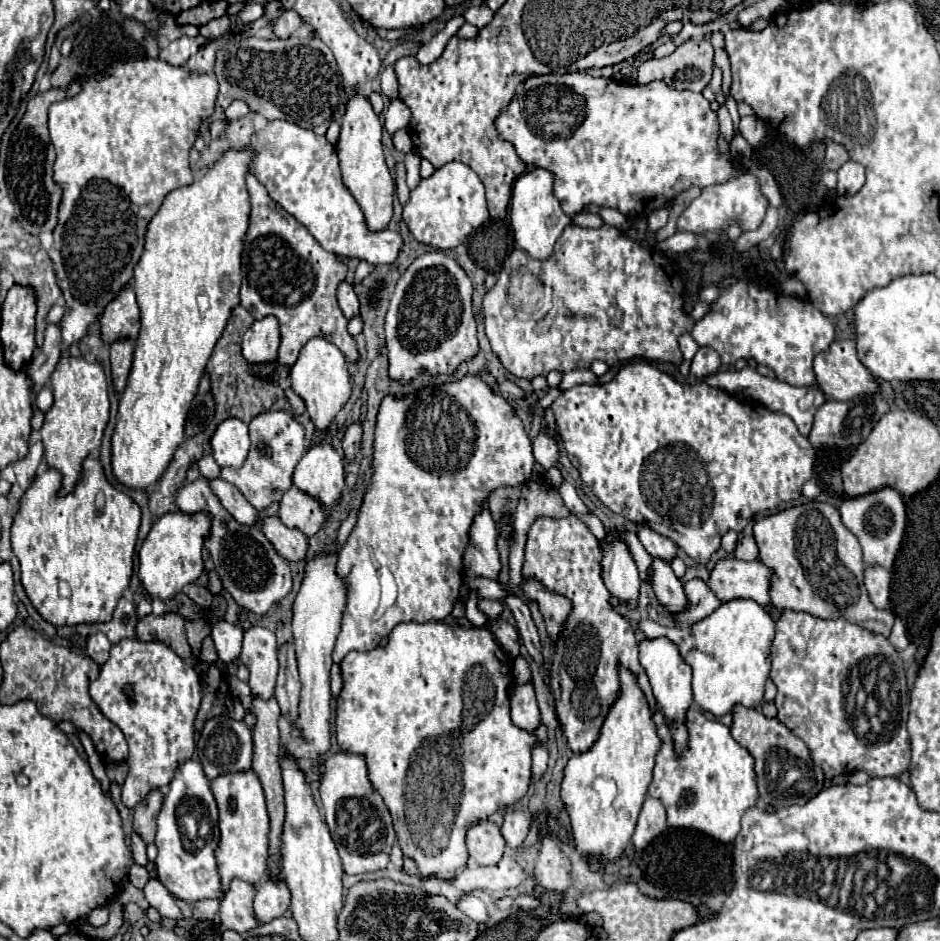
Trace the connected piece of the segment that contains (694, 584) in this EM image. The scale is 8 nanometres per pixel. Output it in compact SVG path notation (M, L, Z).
M692 579L684 583L686 591L686 611L680 611L678 615L668 613L676 623L696 623L704 617L708 617L722 601L708 589L708 585L702 579Z

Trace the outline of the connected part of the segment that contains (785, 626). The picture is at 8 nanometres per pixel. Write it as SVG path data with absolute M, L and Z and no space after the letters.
M784 611L776 623L770 679L778 687L778 695L774 701L778 709L778 721L808 745L814 763L822 767L826 779L850 771L866 771L870 773L870 777L900 777L910 767L910 737L906 731L908 699L902 699L902 719L898 719L898 735L894 735L890 743L882 743L882 747L866 747L866 743L858 743L858 735L850 731L850 723L846 723L846 715L842 715L842 679L846 679L846 671L850 671L850 667L858 663L858 659L866 659L866 655L886 655L886 659L894 659L894 671L898 671L900 657L898 651L888 643L888 639L858 625L850 625L846 619L818 619L810 613Z

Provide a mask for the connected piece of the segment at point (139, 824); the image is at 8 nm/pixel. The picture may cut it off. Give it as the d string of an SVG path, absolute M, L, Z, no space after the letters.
M150 791L150 795L142 799L138 807L134 807L134 831L138 831L146 843L154 841L156 817L158 817L158 811L162 809L162 803L164 803L164 793Z

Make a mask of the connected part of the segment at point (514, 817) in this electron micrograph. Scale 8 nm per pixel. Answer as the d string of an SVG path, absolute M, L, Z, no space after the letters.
M508 809L508 813L504 813L504 823L500 829L502 829L506 843L512 849L522 849L522 843L528 835L528 829L530 829L530 819L526 817L524 811Z

